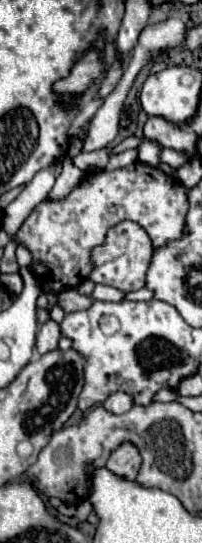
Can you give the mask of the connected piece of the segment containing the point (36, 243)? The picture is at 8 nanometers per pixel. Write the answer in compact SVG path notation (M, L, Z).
M135 162L113 172L95 172L91 182L81 180L73 192L61 202L43 200L23 222L17 232L17 242L25 244L33 254L31 270L39 274L43 290L61 292L75 288L89 278L93 266L89 254L93 246L105 240L109 226L123 220L133 220L145 228L153 246L163 246L173 238L181 238L185 228L185 186L167 176L159 168Z

